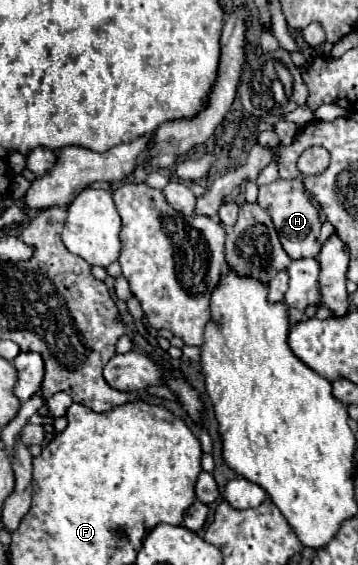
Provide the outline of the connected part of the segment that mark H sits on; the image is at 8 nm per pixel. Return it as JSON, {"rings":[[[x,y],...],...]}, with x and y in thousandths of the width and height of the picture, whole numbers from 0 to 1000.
{"rings":[[[774,317],[751,327],[729,327],[723,331],[723,363],[757,381],[763,398],[779,412],[779,427],[813,458],[852,458],[852,455],[891,451],[891,444],[897,444],[891,373],[869,363],[869,352],[858,349],[841,317]]]}

